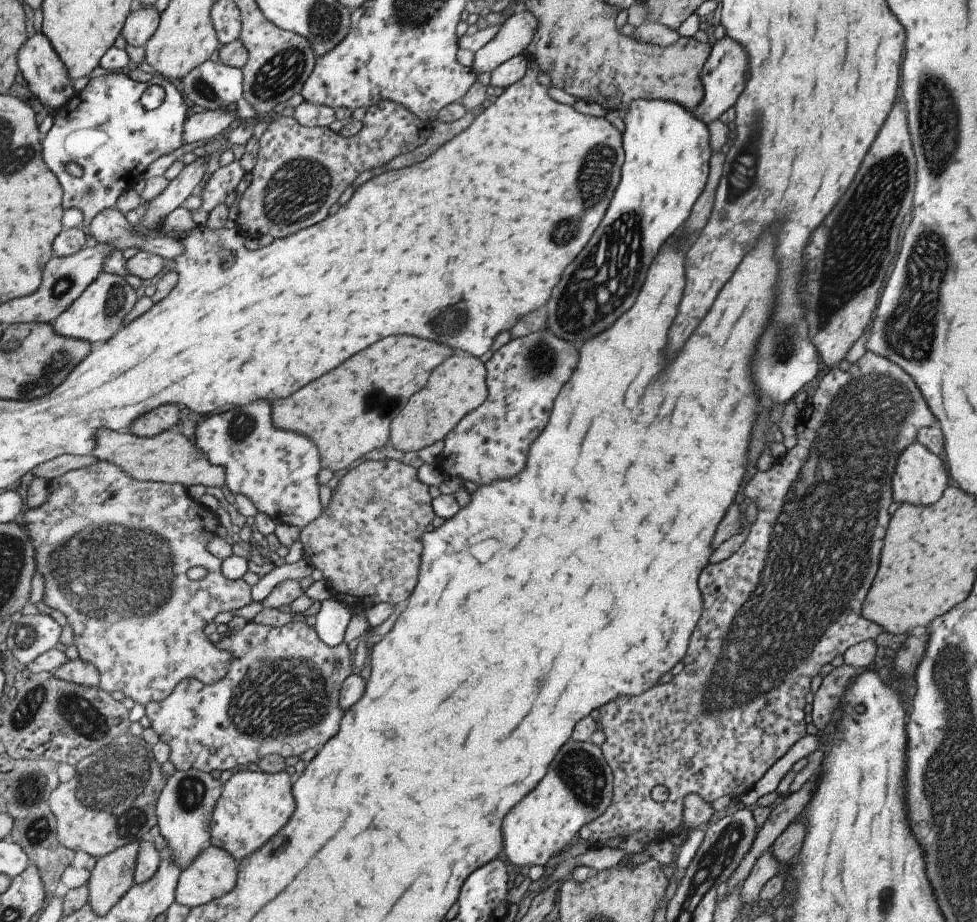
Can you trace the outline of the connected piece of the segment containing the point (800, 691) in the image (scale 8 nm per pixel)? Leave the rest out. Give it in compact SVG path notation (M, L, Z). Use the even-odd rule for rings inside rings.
M866 351L859 361L848 370L830 369L822 378L815 395L809 399L801 410L796 423L797 444L772 465L766 472L758 471L746 486L746 502L758 501L756 520L752 522L746 540L729 558L718 564L710 564L702 570L698 578L698 586L702 590L703 609L698 624L692 632L688 650L684 655L684 668L674 675L671 682L656 684L639 695L621 696L604 704L600 712L600 726L605 734L599 746L606 762L613 772L612 802L605 812L594 820L587 822L579 830L580 838L586 840L590 848L619 848L626 852L640 853L642 847L653 840L670 838L678 827L683 826L683 802L689 795L698 795L707 803L712 803L720 796L733 799L746 794L764 776L764 773L806 735L806 713L810 703L810 683L820 672L820 668L832 662L836 656L843 655L846 650L862 641L875 640L884 629L875 622L866 620L861 613L862 603L868 594L868 588L878 570L878 558L882 550L884 532L888 526L888 506L892 502L890 480L893 479L898 457L903 450L914 443L914 434L920 428L934 426L936 420L928 410L920 390L912 382L912 378L889 358L872 351ZM656 786L664 786L668 790L668 798L664 802L652 799L652 790Z

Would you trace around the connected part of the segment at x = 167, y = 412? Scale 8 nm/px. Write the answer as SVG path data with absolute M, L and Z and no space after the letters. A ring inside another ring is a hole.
M174 404L158 406L150 414L142 414L134 426L130 426L130 432L139 437L153 437L163 433L166 429L173 429L180 418L180 410Z

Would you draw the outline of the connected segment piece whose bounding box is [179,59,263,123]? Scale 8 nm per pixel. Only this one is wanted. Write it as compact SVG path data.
M208 59L201 65L195 66L189 73L186 73L181 79L183 94L187 102L192 102L196 106L202 106L203 110L215 109L220 105L234 103L237 108L237 123L244 120L257 121L262 115L259 115L254 107L244 98L243 95L243 72L239 68L234 68L222 64L219 60Z

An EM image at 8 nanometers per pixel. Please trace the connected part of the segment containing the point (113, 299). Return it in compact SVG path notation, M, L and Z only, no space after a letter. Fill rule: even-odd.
M102 271L85 289L80 296L52 322L53 329L62 336L82 339L93 346L109 341L123 326L123 320L133 309L136 291L124 277Z

